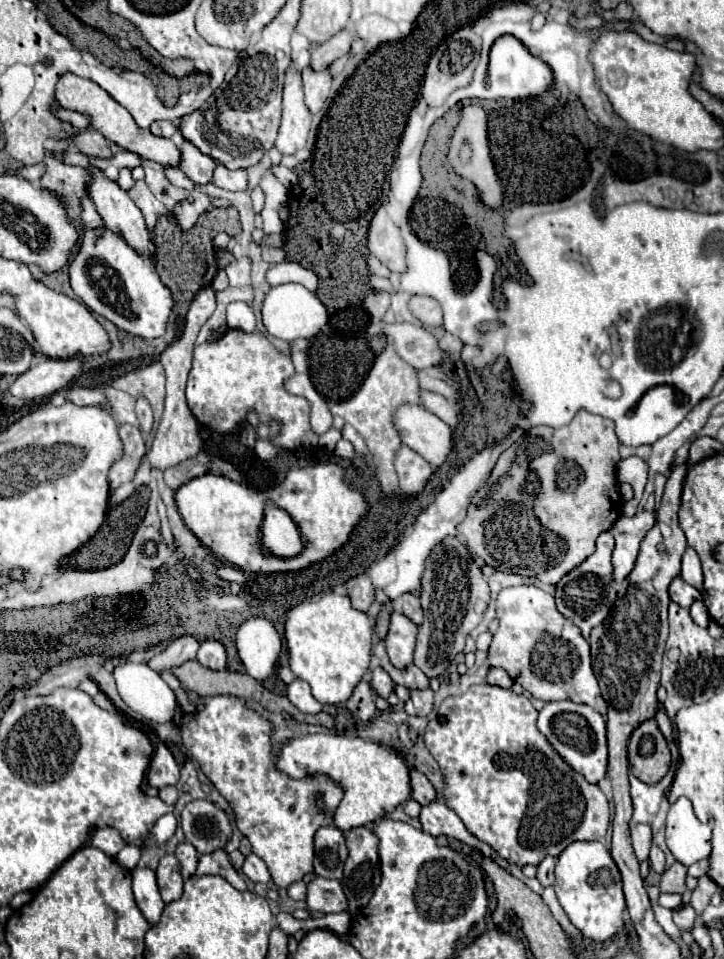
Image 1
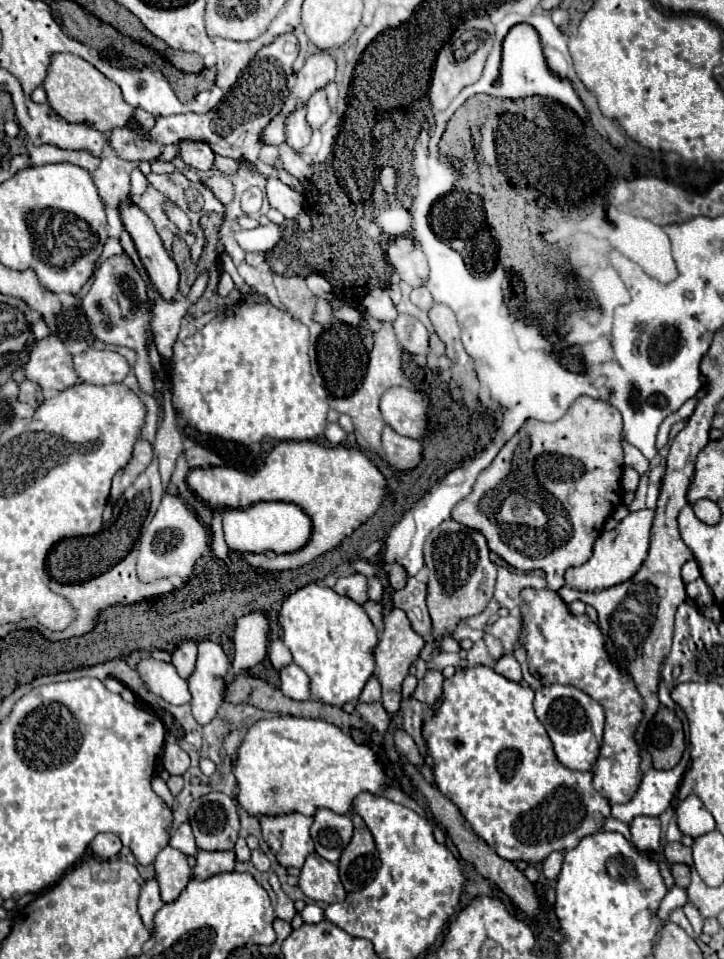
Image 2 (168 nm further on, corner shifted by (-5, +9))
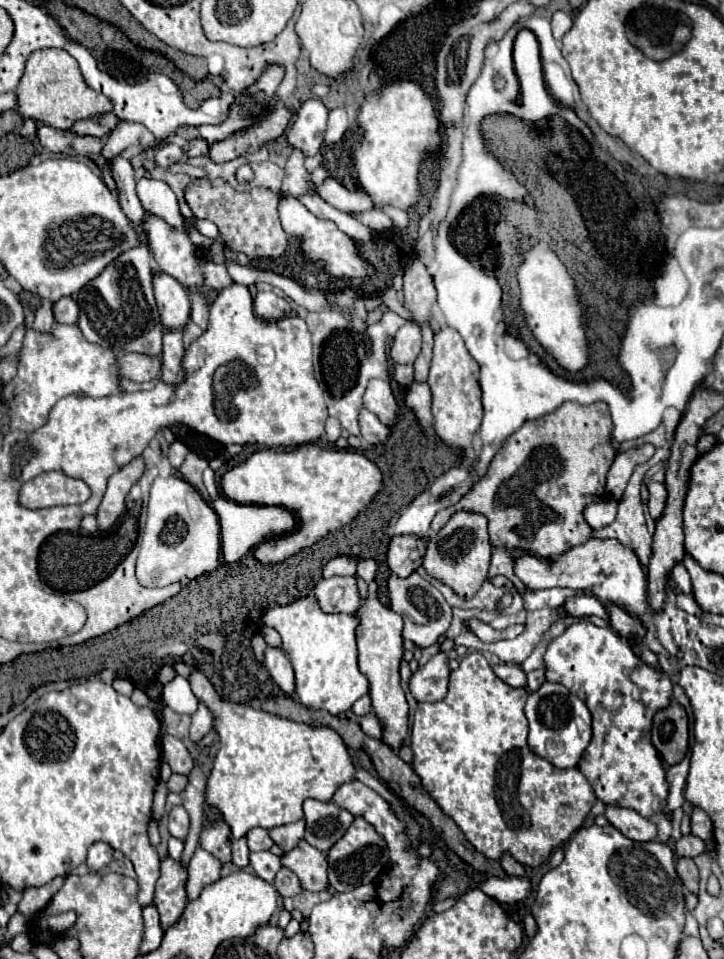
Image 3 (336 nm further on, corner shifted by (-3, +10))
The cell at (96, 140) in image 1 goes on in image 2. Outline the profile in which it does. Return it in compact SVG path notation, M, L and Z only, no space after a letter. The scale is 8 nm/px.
M116 128L110 132L110 146L114 148L114 152L130 162L152 162L156 160L162 150L158 142L152 142L136 132L132 132L130 128Z

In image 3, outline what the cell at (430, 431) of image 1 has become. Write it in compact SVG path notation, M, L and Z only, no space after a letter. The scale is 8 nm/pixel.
M372 379L364 393L364 407L370 409L384 425L394 427L398 421L398 403L388 381Z

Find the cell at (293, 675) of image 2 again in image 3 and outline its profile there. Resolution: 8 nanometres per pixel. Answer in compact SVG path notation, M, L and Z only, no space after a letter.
M266 649L264 657L264 667L272 675L272 679L280 685L280 689L288 695L296 695L296 679L294 679L294 669L282 649Z

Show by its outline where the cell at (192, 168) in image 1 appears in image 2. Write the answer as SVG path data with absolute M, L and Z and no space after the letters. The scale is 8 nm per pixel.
M216 156L216 162L214 162L214 168L216 170L220 170L220 172L224 172L224 174L236 174L238 170L240 170L240 164L236 162L236 160L228 160L228 158L224 158L224 156Z

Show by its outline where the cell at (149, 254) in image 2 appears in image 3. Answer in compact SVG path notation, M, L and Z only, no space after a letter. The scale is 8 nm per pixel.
M154 273L152 279L156 305L166 329L184 329L190 319L190 301L186 289L166 273Z

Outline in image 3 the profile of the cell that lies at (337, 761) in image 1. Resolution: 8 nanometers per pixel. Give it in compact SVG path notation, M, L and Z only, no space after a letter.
M192 669L188 683L194 695L202 703L206 703L206 707L210 707L216 719L216 727L220 735L220 749L214 757L214 767L206 783L206 803L210 807L216 807L222 813L222 817L232 829L232 839L244 837L254 827L272 829L278 825L300 821L304 799L312 797L318 801L330 801L344 783L350 783L356 779L354 777L356 765L350 759L350 751L334 729L314 727L308 723L296 723L286 717L272 715L260 709L252 709L240 703L222 701L216 695L212 683L206 679L206 675L200 669Z

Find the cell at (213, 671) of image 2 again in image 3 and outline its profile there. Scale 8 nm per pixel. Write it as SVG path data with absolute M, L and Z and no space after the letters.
M200 701L196 713L192 715L192 727L190 727L190 737L192 737L192 741L200 741L200 739L210 731L212 725L214 725L212 711Z

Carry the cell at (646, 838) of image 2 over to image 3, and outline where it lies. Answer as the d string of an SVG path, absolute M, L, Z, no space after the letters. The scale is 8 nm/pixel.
M606 807L606 819L628 839L634 841L654 841L656 839L656 823L638 815L636 811L622 807Z

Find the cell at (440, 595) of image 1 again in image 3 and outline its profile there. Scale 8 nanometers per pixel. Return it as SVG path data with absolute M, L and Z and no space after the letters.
M458 511L448 519L448 523L432 539L428 539L422 567L430 577L448 585L462 599L472 599L480 591L482 583L488 579L492 545L488 543L486 525L488 523L484 515Z

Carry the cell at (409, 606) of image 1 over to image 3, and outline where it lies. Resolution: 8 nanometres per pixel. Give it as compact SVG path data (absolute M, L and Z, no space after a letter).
M412 573L406 579L400 579L396 575L390 575L388 579L388 597L390 597L390 607L404 619L404 639L414 641L418 647L430 647L436 643L440 635L446 633L452 621L452 609L442 597L442 593L430 585L424 577L418 573Z

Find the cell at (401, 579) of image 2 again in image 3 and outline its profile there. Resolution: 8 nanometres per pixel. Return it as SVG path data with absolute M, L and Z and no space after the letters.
M394 537L388 547L388 567L398 577L406 579L422 565L426 545L416 537Z

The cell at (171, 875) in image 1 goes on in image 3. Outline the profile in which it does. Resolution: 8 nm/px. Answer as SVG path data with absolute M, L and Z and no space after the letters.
M164 857L160 863L160 877L154 895L154 905L158 907L162 929L170 927L182 915L184 905L188 901L186 881L188 881L186 867L174 861L172 857Z

